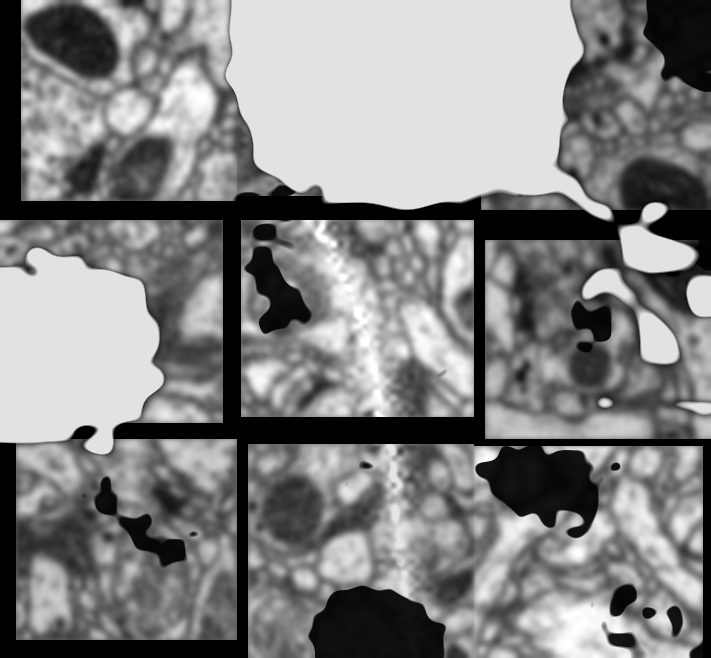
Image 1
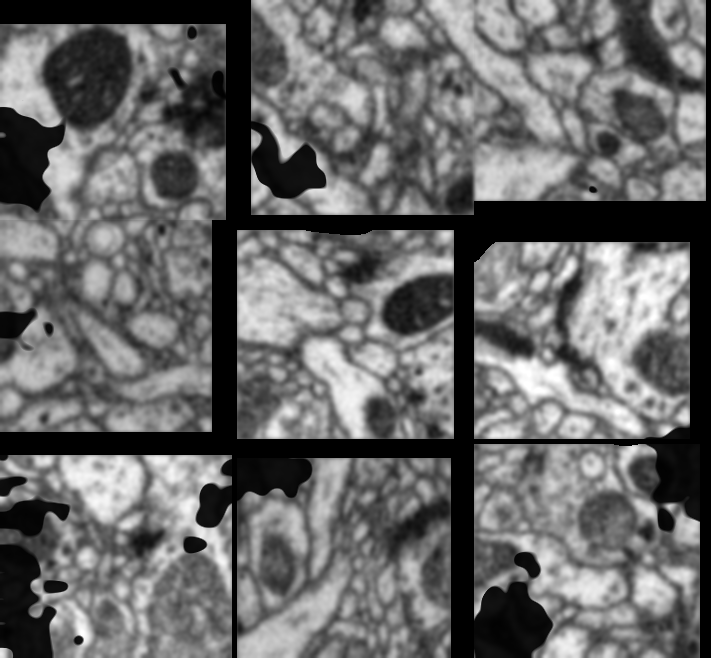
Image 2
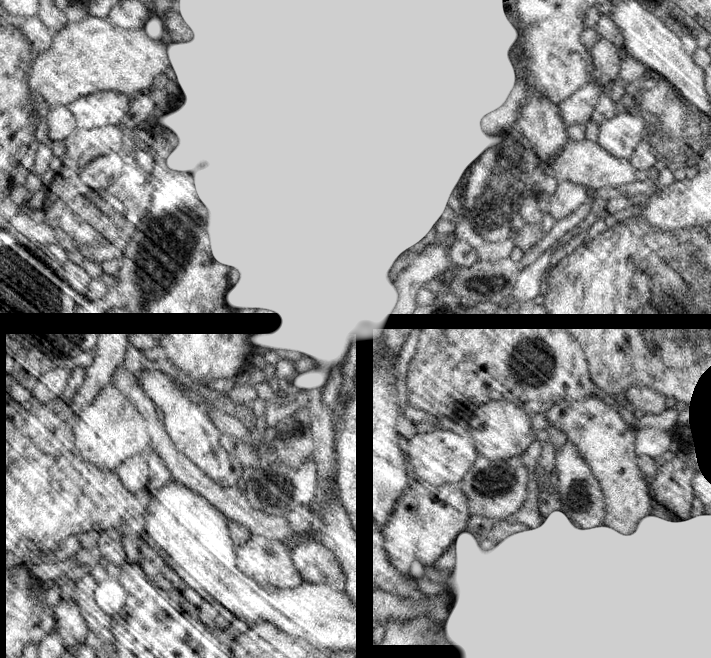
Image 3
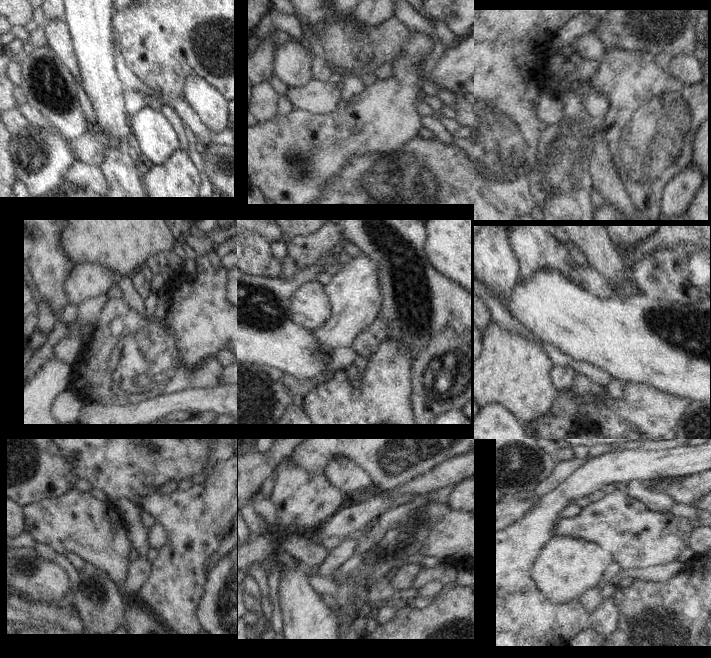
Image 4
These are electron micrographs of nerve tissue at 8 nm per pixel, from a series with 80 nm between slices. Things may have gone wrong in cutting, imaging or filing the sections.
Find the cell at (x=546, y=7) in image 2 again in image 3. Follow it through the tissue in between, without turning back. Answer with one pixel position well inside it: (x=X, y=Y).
(x=442, y=458)

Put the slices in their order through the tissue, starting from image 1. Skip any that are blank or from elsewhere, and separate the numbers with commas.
1, 2, 4, 3

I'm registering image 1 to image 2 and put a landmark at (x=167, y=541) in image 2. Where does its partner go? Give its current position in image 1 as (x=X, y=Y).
(x=158, y=507)

